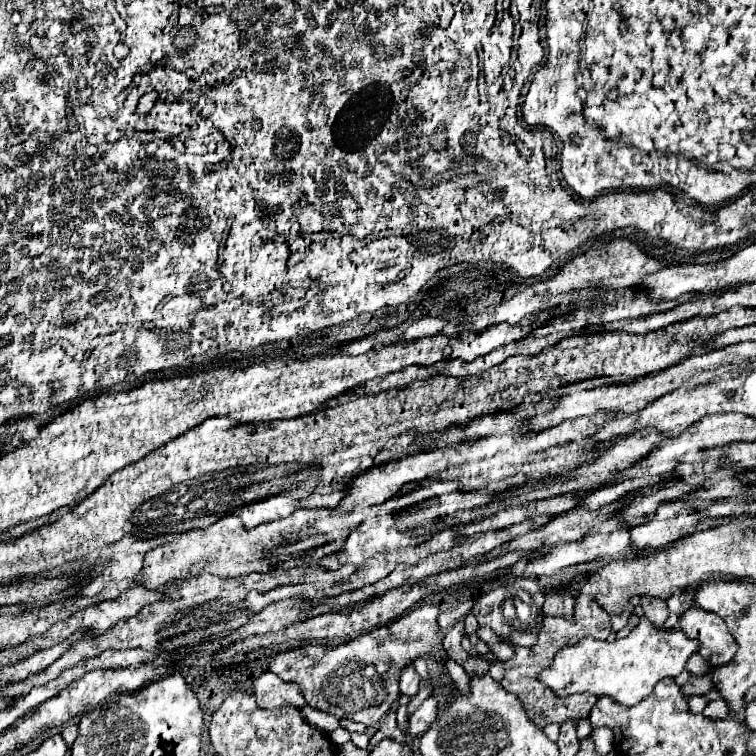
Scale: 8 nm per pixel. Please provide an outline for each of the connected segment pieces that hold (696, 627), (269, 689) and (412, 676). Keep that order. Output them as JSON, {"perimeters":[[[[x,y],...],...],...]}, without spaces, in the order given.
{"perimeters":[[[[689,608],[675,624],[675,628],[701,642],[699,654],[711,666],[725,666],[727,662],[731,662],[737,650],[737,644],[733,642],[733,636],[729,634],[723,620],[703,608]]],[[[265,672],[255,680],[253,692],[255,692],[257,704],[261,708],[281,708],[281,706],[303,708],[303,706],[307,706],[299,686],[287,684],[271,672]]],[[[407,666],[401,674],[401,694],[413,698],[419,692],[419,684],[421,684],[421,676],[413,666]]]]}

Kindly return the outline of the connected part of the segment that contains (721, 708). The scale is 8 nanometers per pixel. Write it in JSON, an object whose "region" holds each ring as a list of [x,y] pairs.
{"region":[[[719,698],[719,700],[713,700],[713,702],[709,702],[707,704],[707,708],[703,710],[703,716],[707,716],[707,718],[729,718],[731,716],[731,712],[729,712],[729,704],[723,700],[723,698]]]}

